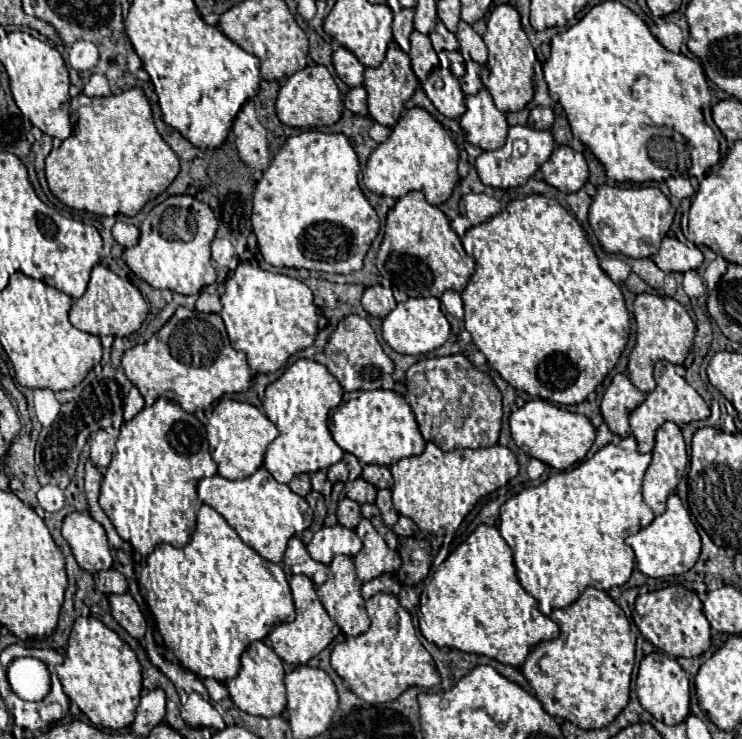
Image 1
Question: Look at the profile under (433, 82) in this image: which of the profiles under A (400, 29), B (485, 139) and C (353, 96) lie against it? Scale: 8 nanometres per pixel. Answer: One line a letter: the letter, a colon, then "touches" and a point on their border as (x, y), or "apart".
A: apart
B: touches (465, 107)
C: apart

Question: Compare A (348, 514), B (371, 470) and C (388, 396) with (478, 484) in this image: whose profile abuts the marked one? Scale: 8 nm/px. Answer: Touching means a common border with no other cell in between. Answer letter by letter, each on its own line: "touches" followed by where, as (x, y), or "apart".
A: apart
B: touches (392, 477)
C: touches (410, 455)

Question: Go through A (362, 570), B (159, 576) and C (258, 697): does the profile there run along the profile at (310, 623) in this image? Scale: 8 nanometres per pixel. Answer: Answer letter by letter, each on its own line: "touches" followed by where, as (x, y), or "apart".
A: apart
B: touches (294, 609)
C: touches (275, 651)

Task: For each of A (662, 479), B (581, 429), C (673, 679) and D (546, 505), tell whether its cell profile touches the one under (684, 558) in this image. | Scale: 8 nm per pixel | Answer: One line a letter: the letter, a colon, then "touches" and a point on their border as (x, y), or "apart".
A: touches (665, 506)
B: apart
C: apart
D: touches (635, 533)

